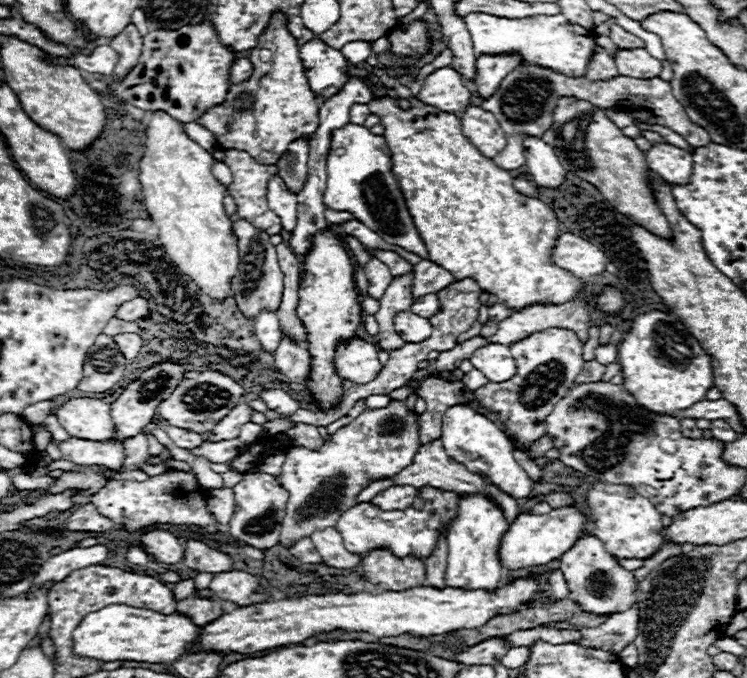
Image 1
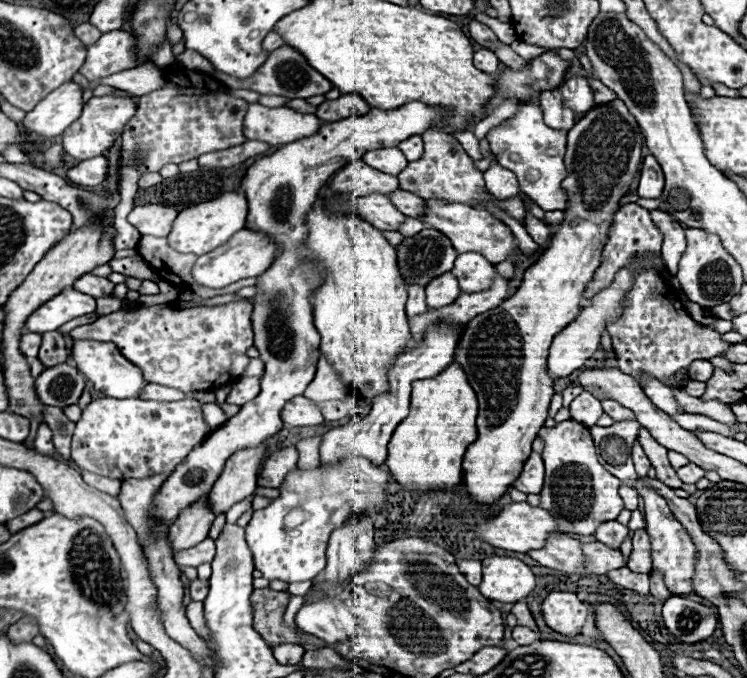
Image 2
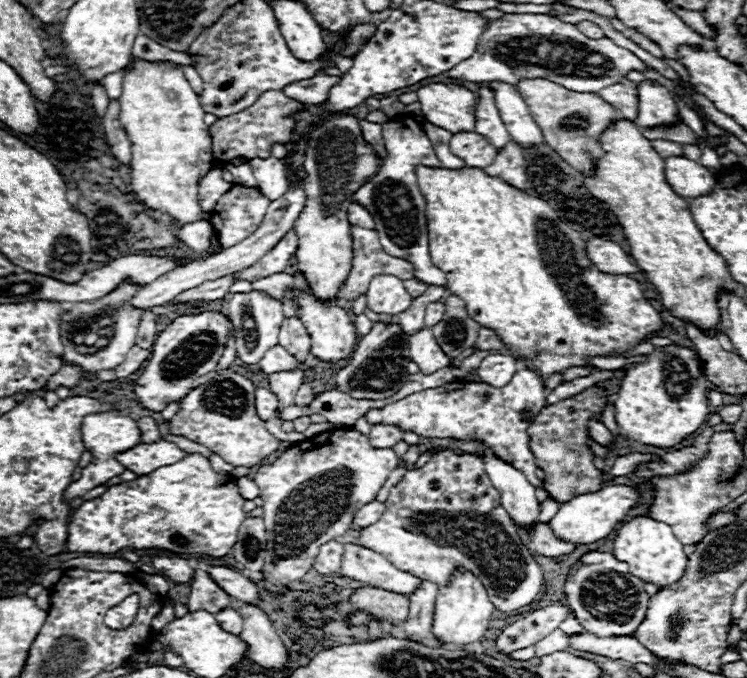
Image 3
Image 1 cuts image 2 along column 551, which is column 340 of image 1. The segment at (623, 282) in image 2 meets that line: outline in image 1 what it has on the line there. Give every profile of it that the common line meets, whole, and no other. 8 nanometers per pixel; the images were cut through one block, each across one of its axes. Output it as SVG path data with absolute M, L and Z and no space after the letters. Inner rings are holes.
M352 338L346 346L338 348L336 370L342 378L354 384L372 382L382 372L376 346L360 338Z

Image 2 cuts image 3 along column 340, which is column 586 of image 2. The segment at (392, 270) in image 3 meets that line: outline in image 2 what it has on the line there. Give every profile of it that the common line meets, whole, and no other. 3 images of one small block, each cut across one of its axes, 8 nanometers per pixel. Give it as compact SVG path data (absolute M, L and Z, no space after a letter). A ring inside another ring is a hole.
M624 204L612 218L612 224L608 228L608 238L606 238L606 246L602 250L602 264L600 268L594 272L594 278L588 282L586 290L584 290L584 298L592 298L596 296L600 290L608 288L614 282L614 276L620 268L628 266L634 256L660 256L660 248L662 248L662 234L658 232L658 228L652 224L650 220L650 212L638 204Z

